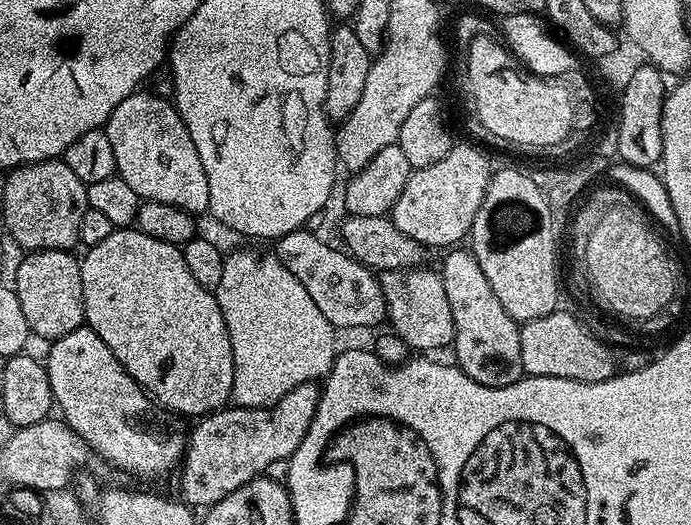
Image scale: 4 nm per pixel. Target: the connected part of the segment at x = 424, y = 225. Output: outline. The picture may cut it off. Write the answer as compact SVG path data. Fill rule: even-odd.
M453 143L446 158L434 162L434 166L417 168L413 171L406 186L402 186L402 194L398 194L398 202L394 202L390 219L394 222L394 226L398 226L398 230L402 230L410 239L418 242L425 249L451 249L463 241L460 240L463 236L465 239L471 233L474 218L488 193L488 183L492 180L493 171L494 164L488 161L488 156L482 149L475 148L472 144Z

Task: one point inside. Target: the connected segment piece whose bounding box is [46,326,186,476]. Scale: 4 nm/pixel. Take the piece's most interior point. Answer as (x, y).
(116, 418)

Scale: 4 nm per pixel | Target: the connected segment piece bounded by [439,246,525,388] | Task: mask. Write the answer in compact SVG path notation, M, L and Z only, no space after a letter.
M453 247L445 256L448 257L445 258L444 268L441 267L439 273L446 286L446 298L450 298L450 310L454 314L456 335L452 337L451 347L456 348L455 363L466 375L474 378L474 382L482 382L482 386L501 388L521 379L525 375L522 366L521 325L514 318L510 318L506 310L502 310L502 302L498 302L490 282L486 282L486 274L482 274L482 266L478 266L475 256L467 247Z

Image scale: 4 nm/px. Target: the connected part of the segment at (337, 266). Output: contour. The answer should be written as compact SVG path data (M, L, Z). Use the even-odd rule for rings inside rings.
M303 228L291 231L276 242L276 253L288 270L306 287L315 306L338 330L374 326L387 319L387 308L379 277L343 249L324 242Z

